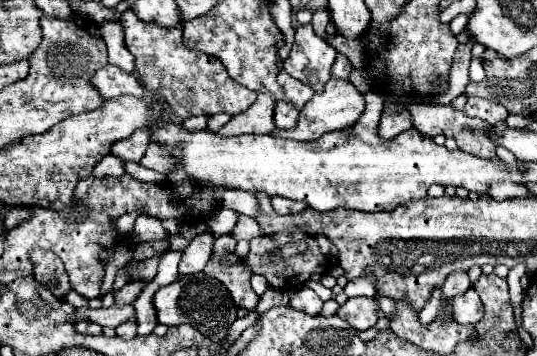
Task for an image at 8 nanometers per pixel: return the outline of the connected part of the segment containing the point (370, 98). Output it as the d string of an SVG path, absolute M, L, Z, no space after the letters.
M371 89L365 95L365 101L365 113L353 127L325 133L317 141L309 143L271 135L221 137L207 129L189 133L179 123L155 129L153 137L167 145L167 149L173 149L175 145L183 147L185 171L199 185L211 183L249 193L263 191L269 197L281 195L287 199L299 199L311 209L323 213L339 207L357 211L389 211L411 199L423 199L431 185L453 185L485 193L491 181L509 179L509 171L503 161L481 159L459 149L447 151L417 129L407 129L391 141L381 139L377 125L385 97L379 89Z

